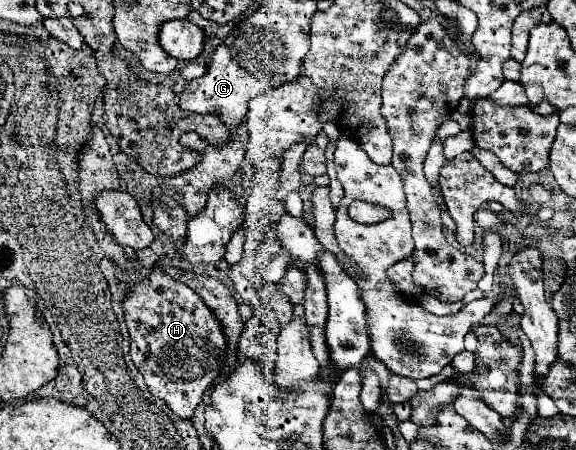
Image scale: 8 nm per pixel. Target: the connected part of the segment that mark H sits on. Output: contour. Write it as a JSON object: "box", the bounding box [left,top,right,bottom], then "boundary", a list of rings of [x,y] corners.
{"box":[123,268,227,418],"boundary":[[[155,268],[147,280],[139,282],[127,294],[123,306],[131,336],[131,360],[143,374],[151,394],[165,400],[165,404],[169,404],[173,414],[177,414],[179,418],[193,418],[193,410],[201,402],[205,388],[217,380],[227,358],[227,342],[219,320],[215,320],[215,314],[196,292],[187,285],[165,276],[159,268]]]}

